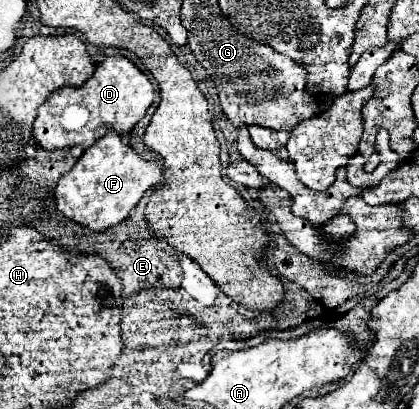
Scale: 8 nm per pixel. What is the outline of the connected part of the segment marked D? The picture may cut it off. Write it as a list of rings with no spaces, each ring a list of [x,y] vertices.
[[[111,56],[95,68],[83,88],[61,88],[61,92],[53,92],[47,102],[39,106],[39,116],[33,124],[35,144],[45,150],[71,146],[81,146],[87,150],[93,142],[105,136],[107,130],[101,130],[101,124],[117,134],[131,132],[133,126],[147,114],[153,98],[155,90],[149,78],[127,58]]]

